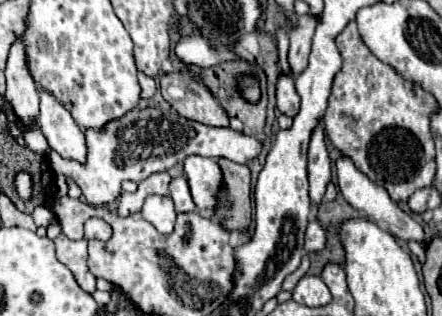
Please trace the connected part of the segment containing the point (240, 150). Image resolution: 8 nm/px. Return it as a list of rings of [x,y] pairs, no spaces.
[[[133,108],[121,118],[107,122],[101,130],[85,130],[87,144],[87,162],[79,164],[69,158],[61,158],[55,152],[49,152],[49,162],[57,174],[65,174],[77,182],[85,200],[91,206],[105,206],[119,198],[121,182],[133,180],[141,182],[149,174],[171,168],[191,154],[201,154],[209,158],[225,156],[237,164],[247,164],[257,158],[263,150],[261,140],[249,132],[237,132],[233,128],[215,128],[195,120],[187,120],[175,110],[163,112],[159,108]]]

